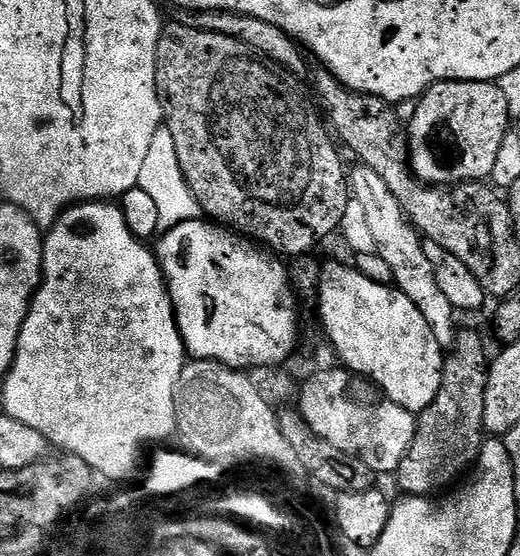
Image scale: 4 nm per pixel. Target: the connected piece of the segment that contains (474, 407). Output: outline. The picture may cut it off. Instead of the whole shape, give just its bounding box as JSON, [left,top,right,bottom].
[395,328,489,496]

